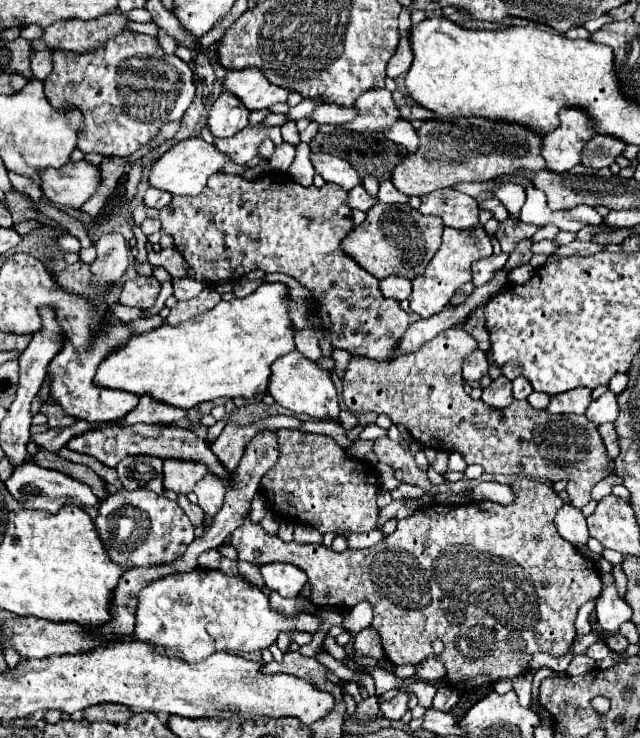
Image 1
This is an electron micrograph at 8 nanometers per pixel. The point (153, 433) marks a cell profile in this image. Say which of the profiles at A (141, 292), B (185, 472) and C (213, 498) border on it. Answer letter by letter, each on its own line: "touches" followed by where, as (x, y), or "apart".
A: apart
B: touches (189, 461)
C: touches (217, 478)

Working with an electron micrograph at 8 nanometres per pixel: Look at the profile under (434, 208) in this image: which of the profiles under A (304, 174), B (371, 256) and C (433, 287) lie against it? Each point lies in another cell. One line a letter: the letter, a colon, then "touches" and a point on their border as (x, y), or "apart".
A: apart
B: touches (433, 215)
C: touches (461, 228)

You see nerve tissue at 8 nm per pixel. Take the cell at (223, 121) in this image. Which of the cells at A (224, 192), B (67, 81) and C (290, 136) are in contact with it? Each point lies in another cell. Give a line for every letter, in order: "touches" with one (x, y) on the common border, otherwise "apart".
A: apart
B: apart
C: apart

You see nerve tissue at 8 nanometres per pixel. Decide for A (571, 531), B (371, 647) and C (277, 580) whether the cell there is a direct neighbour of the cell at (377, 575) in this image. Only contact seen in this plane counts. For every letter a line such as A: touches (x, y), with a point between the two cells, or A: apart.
A: touches (558, 531)
B: touches (380, 639)
C: touches (290, 564)

